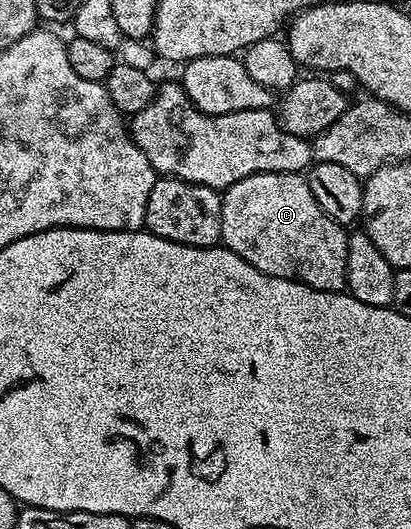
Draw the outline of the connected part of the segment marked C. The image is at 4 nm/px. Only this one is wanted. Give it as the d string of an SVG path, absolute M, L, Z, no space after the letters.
M263 172L242 178L242 182L234 182L223 189L220 209L223 247L262 270L262 274L299 280L323 292L345 291L349 233L318 206L303 175Z

